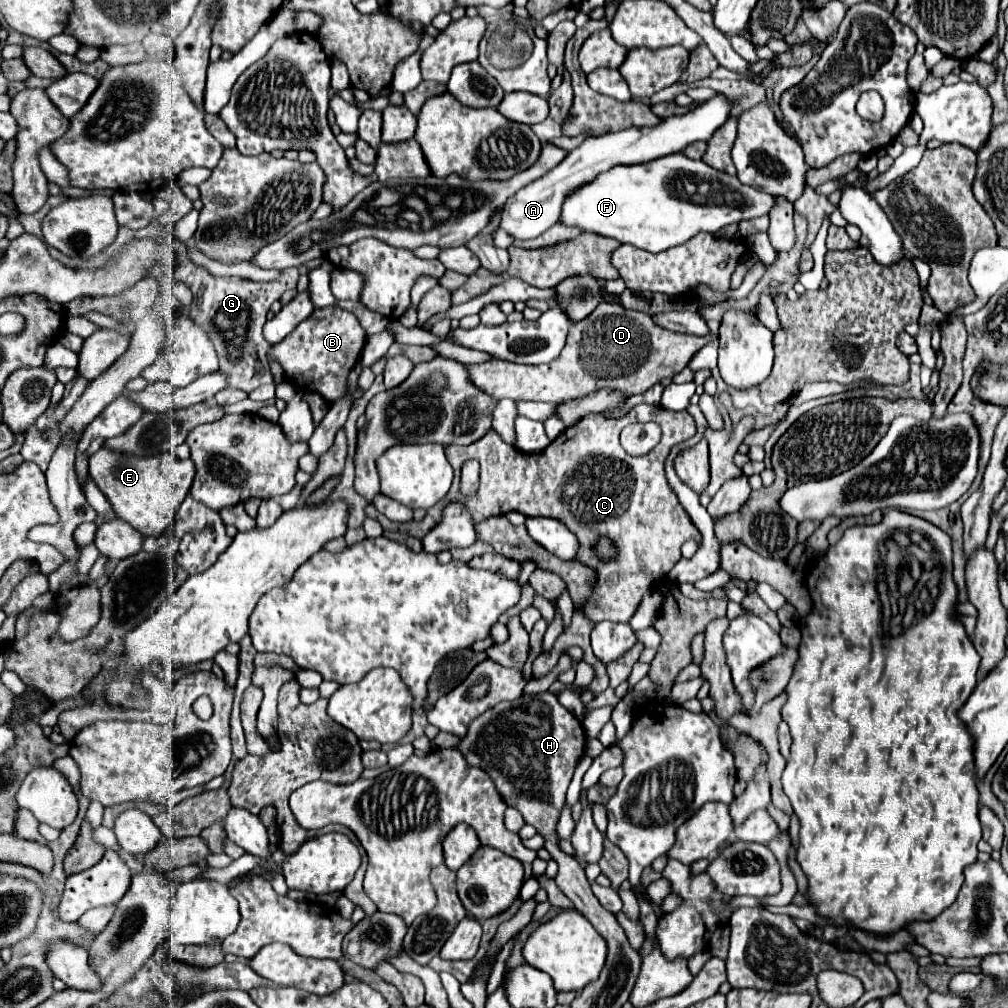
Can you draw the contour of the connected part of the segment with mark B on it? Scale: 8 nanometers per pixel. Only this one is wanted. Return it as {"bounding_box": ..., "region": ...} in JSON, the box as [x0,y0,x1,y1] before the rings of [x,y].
{"bounding_box":[269,307,365,403],"region":[[[323,307],[323,309],[315,309],[315,315],[301,321],[295,327],[293,333],[289,333],[281,343],[273,345],[269,349],[269,357],[277,359],[283,365],[285,377],[299,391],[317,391],[325,401],[333,403],[335,399],[339,399],[347,391],[347,375],[355,367],[363,345],[365,345],[365,331],[363,331],[363,327],[359,325],[359,321],[357,321],[357,317],[353,313],[343,311],[339,307]]]}

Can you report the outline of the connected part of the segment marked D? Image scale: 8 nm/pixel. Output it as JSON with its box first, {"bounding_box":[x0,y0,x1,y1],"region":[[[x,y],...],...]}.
{"bounding_box":[465,303,715,403],"region":[[[601,303],[589,317],[571,327],[561,355],[547,365],[519,365],[491,359],[465,367],[471,383],[497,401],[509,397],[513,401],[561,403],[605,387],[635,395],[647,391],[665,377],[671,379],[681,373],[695,353],[713,339],[715,335],[695,337],[687,333],[673,333],[657,327],[649,313],[629,311],[615,303]]]}

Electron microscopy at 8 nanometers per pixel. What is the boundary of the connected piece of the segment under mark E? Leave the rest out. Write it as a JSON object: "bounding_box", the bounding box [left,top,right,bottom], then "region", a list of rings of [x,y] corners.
{"bounding_box":[89,447,195,537],"region":[[[101,447],[89,457],[89,475],[109,499],[119,519],[127,521],[145,537],[159,537],[171,525],[177,507],[189,493],[191,481],[195,477],[195,465],[191,459],[177,459],[173,451],[139,457]]]}

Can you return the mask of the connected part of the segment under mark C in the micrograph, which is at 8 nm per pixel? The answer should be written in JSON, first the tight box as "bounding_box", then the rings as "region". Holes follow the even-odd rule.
{"bounding_box":[365,405,701,623],"region":[[[635,405],[621,419],[589,415],[577,425],[565,429],[553,443],[549,443],[547,449],[533,455],[515,451],[515,447],[505,443],[491,429],[487,435],[483,435],[483,439],[467,447],[445,447],[445,455],[453,465],[455,479],[451,491],[435,507],[431,507],[431,511],[427,511],[423,521],[393,523],[377,513],[373,505],[365,507],[365,515],[377,519],[383,531],[401,531],[419,539],[439,523],[443,505],[453,501],[467,505],[475,523],[493,515],[505,515],[509,511],[519,511],[525,517],[559,519],[579,539],[581,547],[577,561],[595,567],[599,573],[599,583],[585,607],[587,617],[595,623],[605,619],[629,623],[641,603],[643,593],[651,587],[651,577],[667,575],[671,571],[671,567],[679,561],[679,549],[685,541],[695,539],[701,543],[701,533],[681,507],[677,495],[671,491],[663,471],[663,463],[671,447],[691,439],[693,435],[695,421],[687,411],[659,409],[659,405]],[[647,421],[659,423],[663,431],[659,445],[643,457],[627,455],[619,445],[621,427]],[[467,459],[477,459],[481,463],[479,489],[471,497],[463,497],[459,491],[459,471]],[[599,537],[611,537],[617,549],[615,557],[601,559],[595,553]]]}

